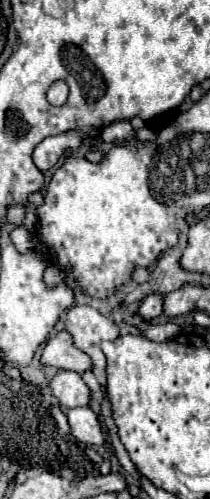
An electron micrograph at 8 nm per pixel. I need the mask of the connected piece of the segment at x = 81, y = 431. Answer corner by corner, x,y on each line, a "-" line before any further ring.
72,408
66,412
72,436
88,446
104,446
106,434
104,434
104,422
98,418
98,414
92,408

